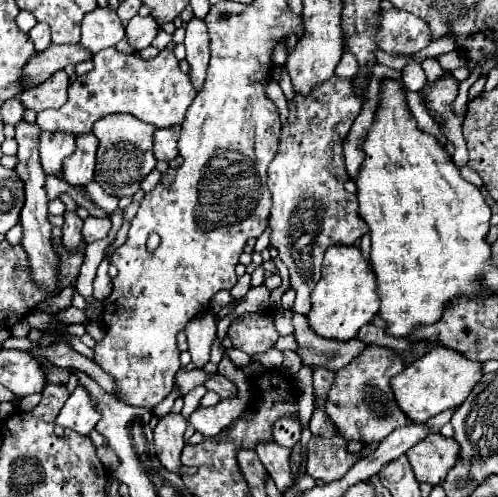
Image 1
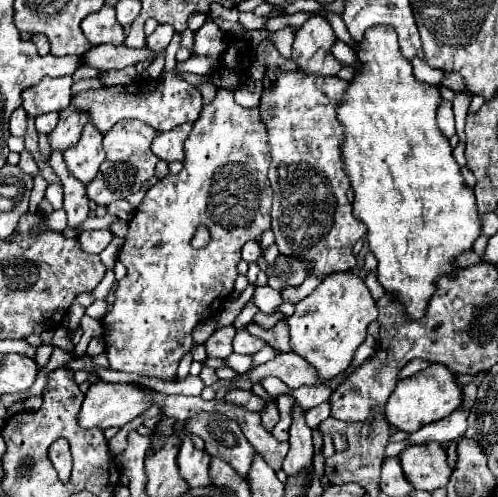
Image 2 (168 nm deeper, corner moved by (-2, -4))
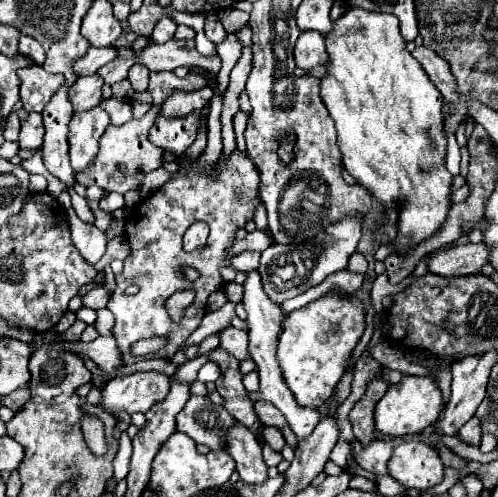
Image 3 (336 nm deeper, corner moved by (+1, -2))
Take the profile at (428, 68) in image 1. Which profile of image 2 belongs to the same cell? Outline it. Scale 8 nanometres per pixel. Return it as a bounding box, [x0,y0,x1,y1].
[452,93,472,142]

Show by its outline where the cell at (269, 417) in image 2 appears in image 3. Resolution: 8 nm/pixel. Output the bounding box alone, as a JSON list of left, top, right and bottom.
[265,426,285,452]

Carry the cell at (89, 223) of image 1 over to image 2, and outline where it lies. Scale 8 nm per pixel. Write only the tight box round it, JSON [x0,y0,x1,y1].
[78,230,112,254]

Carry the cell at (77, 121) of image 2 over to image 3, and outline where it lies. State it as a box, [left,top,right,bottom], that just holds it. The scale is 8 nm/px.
[71,74,103,110]

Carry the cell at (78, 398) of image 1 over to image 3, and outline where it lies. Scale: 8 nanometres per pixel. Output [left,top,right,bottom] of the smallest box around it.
[103,372,171,414]

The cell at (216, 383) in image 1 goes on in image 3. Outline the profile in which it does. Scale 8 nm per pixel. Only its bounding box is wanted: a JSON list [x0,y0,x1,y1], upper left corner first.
[253,400,299,448]

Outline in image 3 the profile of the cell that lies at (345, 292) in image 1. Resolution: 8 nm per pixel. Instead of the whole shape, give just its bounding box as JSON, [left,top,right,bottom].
[277,294,365,408]

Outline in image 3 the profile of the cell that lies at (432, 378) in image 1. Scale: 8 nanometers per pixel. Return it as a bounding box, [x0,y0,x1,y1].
[373,376,443,436]

